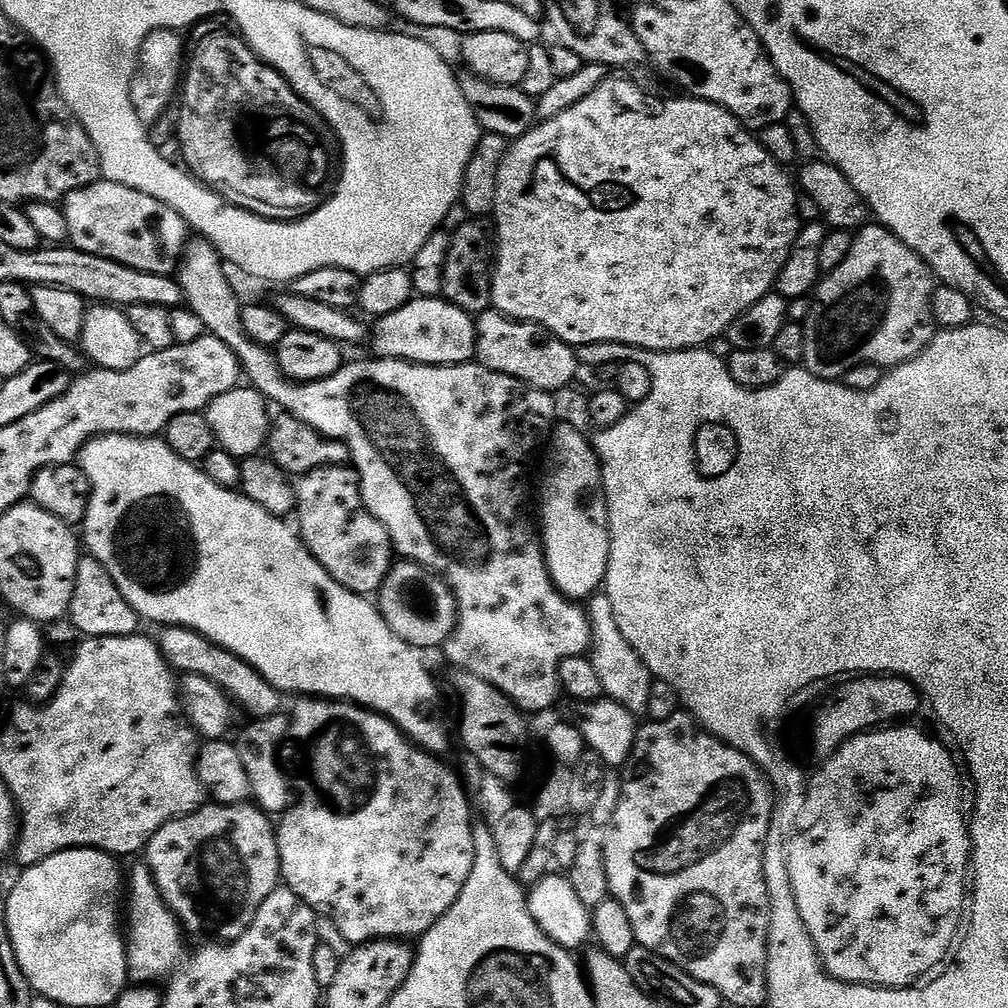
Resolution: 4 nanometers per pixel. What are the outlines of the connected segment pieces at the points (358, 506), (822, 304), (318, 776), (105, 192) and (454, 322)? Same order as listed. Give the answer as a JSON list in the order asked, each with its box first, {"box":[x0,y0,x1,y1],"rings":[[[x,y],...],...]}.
[{"box":[295,466,394,594],"rings":[[[321,466],[313,472],[299,477],[295,485],[296,490],[296,512],[300,516],[300,528],[298,535],[312,557],[318,561],[328,573],[334,577],[343,588],[351,592],[361,594],[379,593],[394,563],[394,549],[392,539],[388,536],[386,526],[378,522],[368,513],[364,506],[364,499],[360,493],[360,476],[355,468],[351,466]]]},{"box":[803,222,938,381],"rings":[[[869,222],[853,235],[850,254],[838,270],[821,279],[812,301],[809,318],[803,323],[806,334],[806,354],[803,367],[824,380],[839,381],[850,370],[863,364],[873,364],[885,370],[920,356],[938,329],[932,317],[932,269],[906,242],[899,240],[889,228],[879,222]]]},{"box":[275,702,474,945],"rings":[[[300,702],[290,715],[288,735],[282,748],[282,764],[294,789],[294,803],[279,817],[280,828],[278,824],[275,829],[280,875],[286,887],[298,894],[302,902],[309,904],[317,917],[334,922],[342,938],[346,938],[350,945],[370,944],[373,940],[408,942],[411,936],[423,936],[434,922],[438,922],[438,918],[442,918],[442,914],[446,914],[446,910],[450,910],[450,906],[454,906],[462,894],[462,886],[466,886],[466,878],[470,878],[470,870],[474,866],[474,812],[470,806],[468,809],[469,801],[461,777],[456,772],[452,773],[440,760],[443,759],[416,747],[391,720],[347,702]]]},{"box":[62,178,190,276],"rings":[[[101,178],[82,190],[74,190],[62,201],[62,207],[71,247],[139,272],[172,276],[188,247],[190,229],[178,210],[170,210],[158,198],[118,182]]]},{"box":[370,298,476,364],"rings":[[[413,298],[402,310],[386,314],[370,328],[371,355],[382,360],[406,360],[410,364],[467,364],[476,354],[476,320],[443,298]]]}]

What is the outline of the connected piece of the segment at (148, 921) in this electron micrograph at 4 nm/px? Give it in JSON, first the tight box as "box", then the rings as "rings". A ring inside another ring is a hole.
{"box":[126,862,185,986],"rings":[[[140,862],[132,868],[132,873],[126,876],[126,947],[128,949],[128,978],[133,985],[148,986],[153,982],[160,982],[163,976],[168,976],[176,968],[180,960],[180,951],[184,948],[185,933],[176,916],[168,908],[168,903],[156,885],[156,879],[147,863]]]}

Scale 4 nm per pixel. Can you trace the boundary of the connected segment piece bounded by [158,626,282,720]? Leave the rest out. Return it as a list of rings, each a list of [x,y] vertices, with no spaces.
[[[165,628],[165,632],[158,636],[160,652],[177,673],[210,678],[210,682],[228,693],[243,711],[245,708],[256,720],[268,720],[281,711],[282,693],[270,682],[266,682],[266,678],[262,678],[262,674],[242,658],[210,642],[192,628]]]

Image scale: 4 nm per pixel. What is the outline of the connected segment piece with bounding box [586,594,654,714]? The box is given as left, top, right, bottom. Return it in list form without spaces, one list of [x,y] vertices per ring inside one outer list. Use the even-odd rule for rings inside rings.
[[[607,594],[591,597],[587,601],[586,611],[592,631],[590,659],[595,673],[598,674],[598,682],[602,682],[604,687],[604,696],[616,704],[621,704],[627,712],[643,713],[654,683],[652,672],[644,665],[642,658],[638,658],[630,642],[626,642],[622,629],[618,627],[618,618],[614,618],[614,606],[610,606]]]

